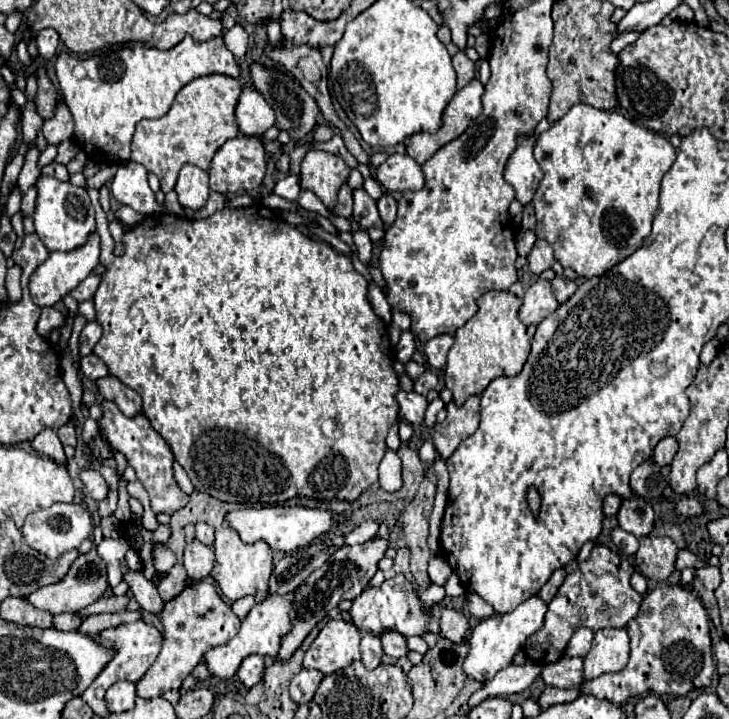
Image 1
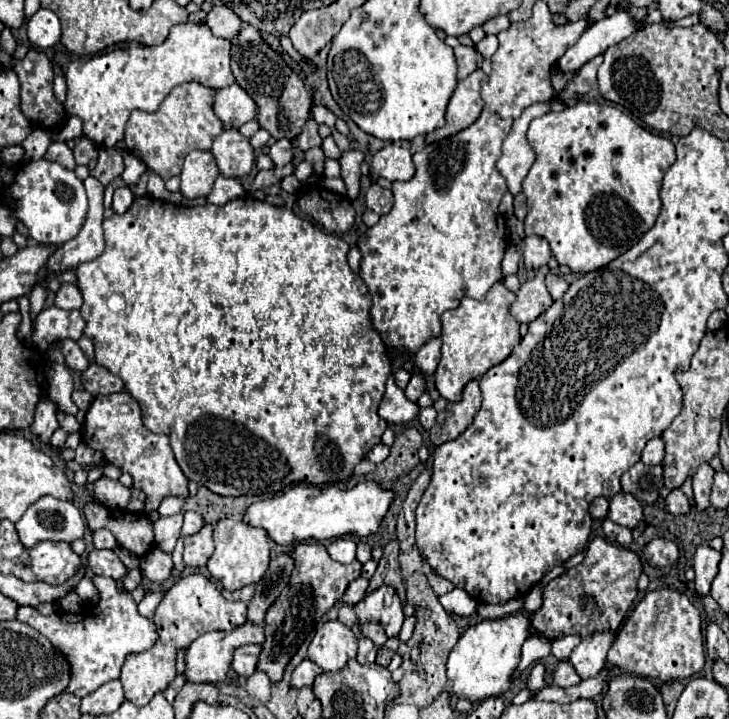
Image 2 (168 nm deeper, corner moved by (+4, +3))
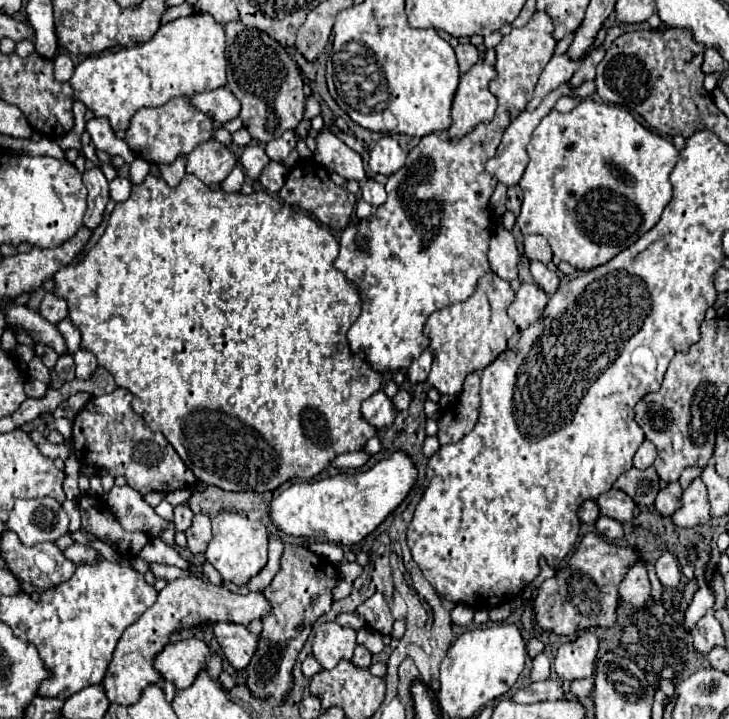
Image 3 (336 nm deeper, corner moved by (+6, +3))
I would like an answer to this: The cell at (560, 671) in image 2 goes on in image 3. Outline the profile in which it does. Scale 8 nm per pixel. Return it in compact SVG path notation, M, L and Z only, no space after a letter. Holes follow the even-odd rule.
M573 680L571 682L571 692L577 694L579 698L589 696L591 694L591 688L593 688L593 680Z

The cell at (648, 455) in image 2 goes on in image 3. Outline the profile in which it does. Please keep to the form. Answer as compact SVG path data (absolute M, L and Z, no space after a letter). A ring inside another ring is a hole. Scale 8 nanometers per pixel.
M645 440L645 442L639 446L639 450L637 450L635 458L633 458L633 466L639 468L639 470L645 470L645 468L653 466L655 458L657 458L657 448L655 448L655 444L649 442L649 440Z

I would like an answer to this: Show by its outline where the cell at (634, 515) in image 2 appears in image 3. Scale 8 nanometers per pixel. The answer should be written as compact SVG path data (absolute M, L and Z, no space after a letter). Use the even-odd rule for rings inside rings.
M611 488L609 492L605 492L597 498L597 504L599 504L603 516L609 516L617 522L631 522L633 520L635 502L623 490Z

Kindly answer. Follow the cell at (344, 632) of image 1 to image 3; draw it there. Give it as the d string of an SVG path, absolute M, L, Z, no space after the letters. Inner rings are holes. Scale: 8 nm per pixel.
M325 622L317 628L313 656L325 670L333 670L341 658L351 660L355 646L357 642L353 628L343 628L337 622Z

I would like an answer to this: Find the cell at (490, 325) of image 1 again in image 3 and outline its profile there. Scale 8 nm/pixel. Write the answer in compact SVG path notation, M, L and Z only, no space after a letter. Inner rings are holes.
M489 272L479 280L471 298L461 304L445 306L429 316L425 332L431 338L429 350L433 354L433 368L427 382L435 386L439 394L457 396L467 374L483 370L507 348L507 340L517 330L515 322L507 316L507 306L513 302L513 298L515 292L511 290L509 282Z

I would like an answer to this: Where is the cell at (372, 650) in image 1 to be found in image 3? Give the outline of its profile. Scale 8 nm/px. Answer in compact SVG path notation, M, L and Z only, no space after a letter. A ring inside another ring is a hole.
M357 646L355 648L355 656L351 658L351 662L355 664L355 666L361 666L361 668L369 668L371 666L371 652L365 648L365 646Z

